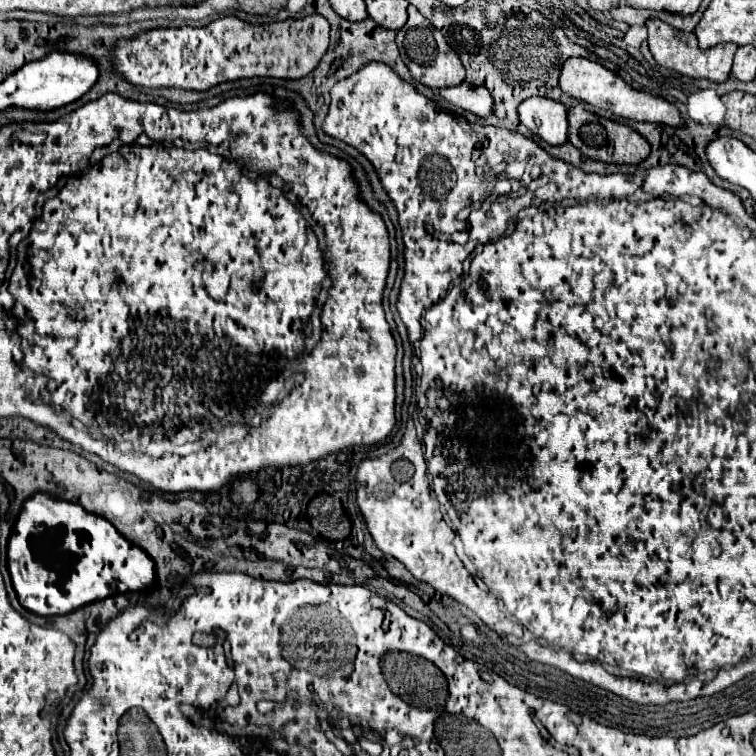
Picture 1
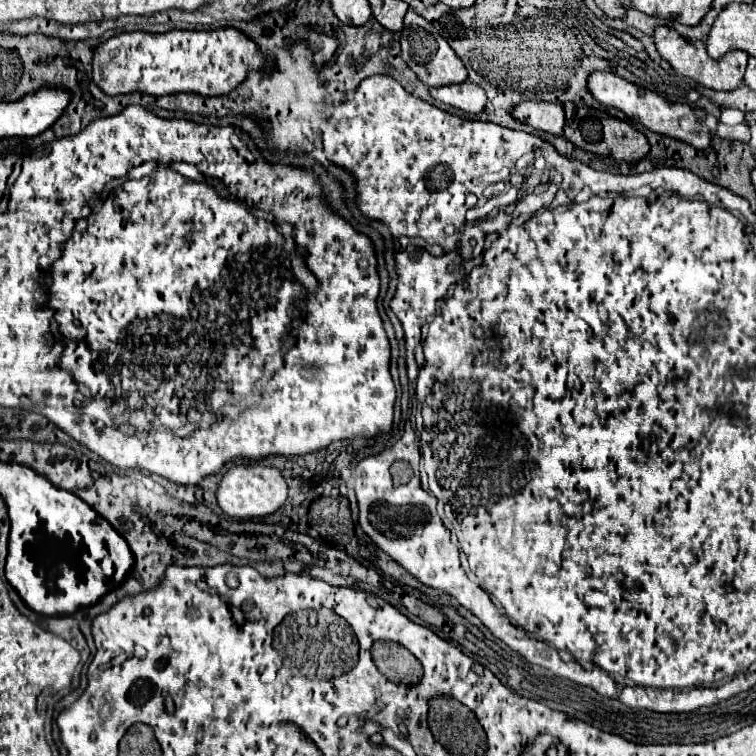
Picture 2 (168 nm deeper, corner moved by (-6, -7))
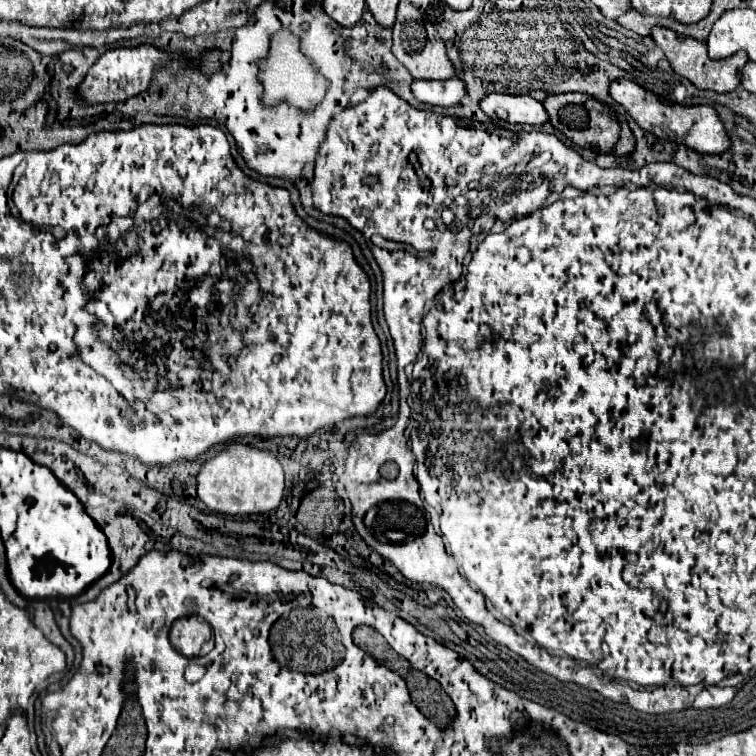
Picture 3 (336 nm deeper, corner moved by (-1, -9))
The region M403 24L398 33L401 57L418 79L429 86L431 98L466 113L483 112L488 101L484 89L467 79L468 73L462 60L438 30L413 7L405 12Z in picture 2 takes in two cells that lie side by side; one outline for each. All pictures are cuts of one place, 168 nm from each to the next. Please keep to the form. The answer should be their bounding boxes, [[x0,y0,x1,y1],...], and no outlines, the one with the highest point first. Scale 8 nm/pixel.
[[398,7,468,87],[429,79,488,113]]

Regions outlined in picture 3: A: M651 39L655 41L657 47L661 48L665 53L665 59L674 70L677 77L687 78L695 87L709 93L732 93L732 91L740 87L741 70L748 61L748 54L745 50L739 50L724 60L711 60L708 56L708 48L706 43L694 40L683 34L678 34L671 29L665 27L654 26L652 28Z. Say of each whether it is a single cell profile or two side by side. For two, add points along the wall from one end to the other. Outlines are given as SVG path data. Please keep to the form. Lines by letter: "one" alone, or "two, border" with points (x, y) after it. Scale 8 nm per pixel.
A: one

